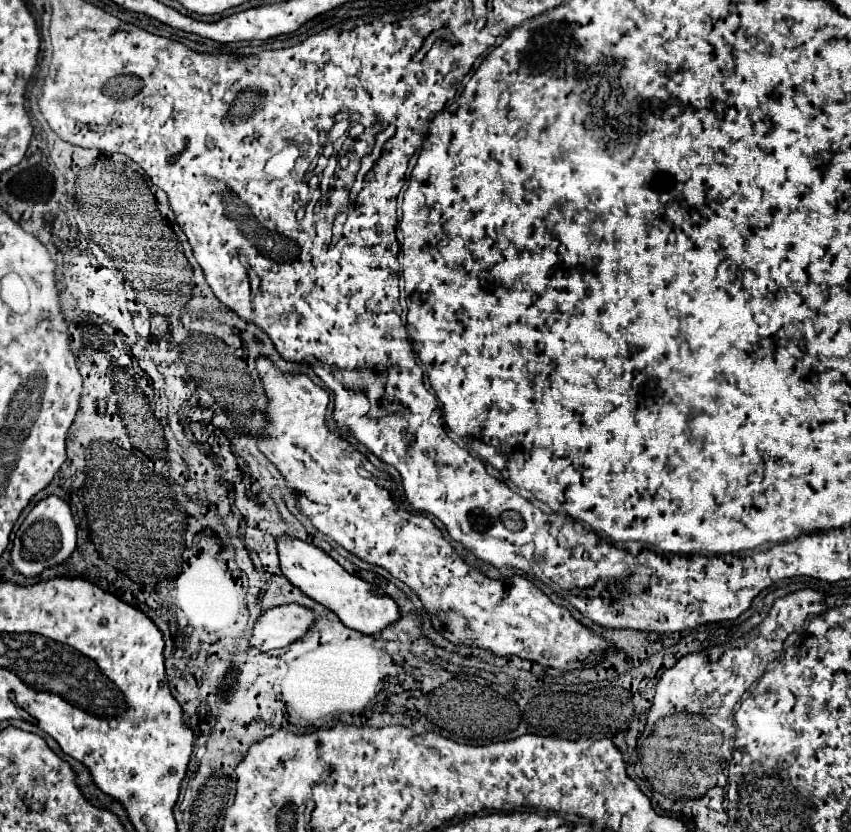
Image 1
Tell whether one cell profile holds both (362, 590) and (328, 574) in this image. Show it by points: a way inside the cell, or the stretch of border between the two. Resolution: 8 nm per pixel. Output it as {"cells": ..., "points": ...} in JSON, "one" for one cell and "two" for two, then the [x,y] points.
{"cells":"one","points":[[354,581]]}

